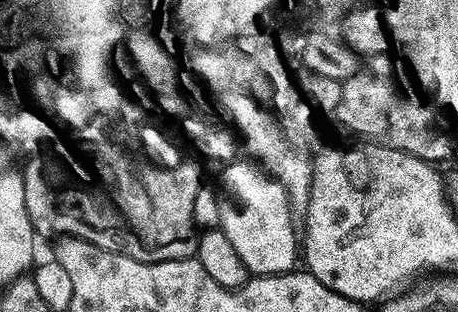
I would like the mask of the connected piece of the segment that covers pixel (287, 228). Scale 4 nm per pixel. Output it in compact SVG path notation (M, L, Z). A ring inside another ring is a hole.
M230 161L226 167L226 191L222 201L222 222L220 229L232 241L232 249L240 253L240 261L244 261L247 272L251 276L285 275L295 270L300 259L300 239L296 236L296 228L292 225L288 197L284 189L278 184L274 175L267 173L257 162L238 163Z

